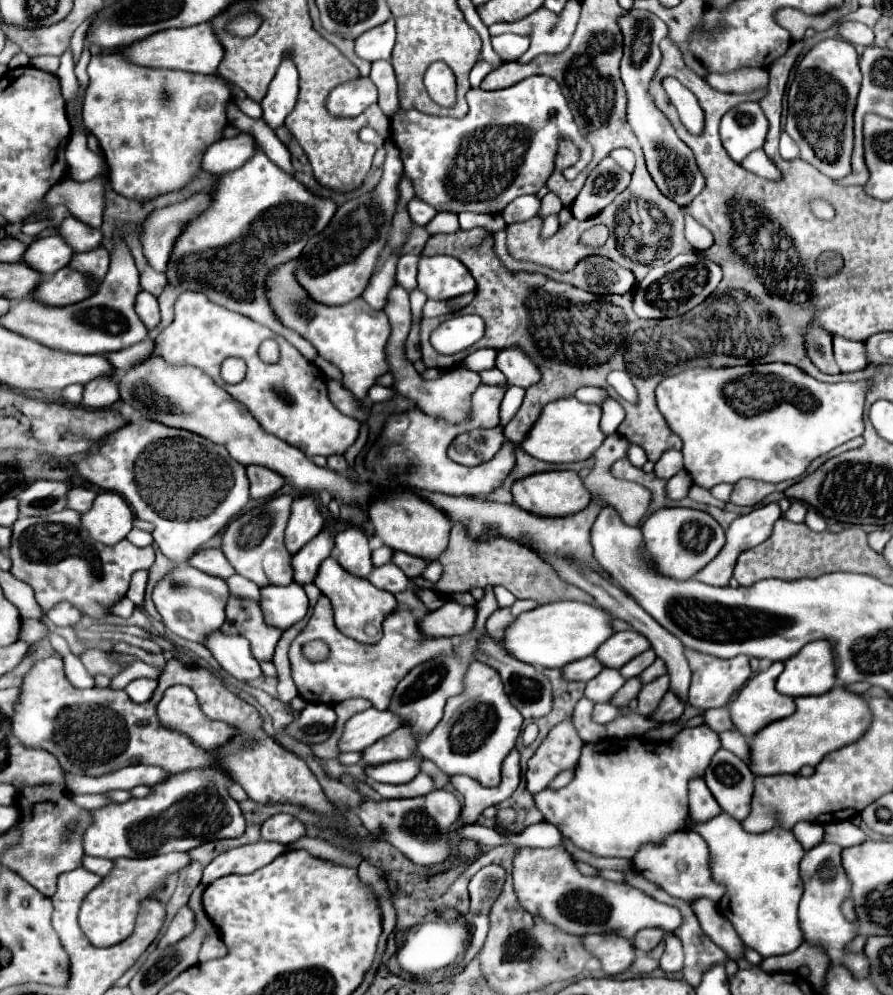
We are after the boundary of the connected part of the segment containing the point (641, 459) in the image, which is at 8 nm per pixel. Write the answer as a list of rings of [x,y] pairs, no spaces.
[[[631,443],[629,449],[627,449],[627,459],[635,465],[635,467],[643,467],[647,463],[647,455],[643,449],[639,449],[639,445]]]

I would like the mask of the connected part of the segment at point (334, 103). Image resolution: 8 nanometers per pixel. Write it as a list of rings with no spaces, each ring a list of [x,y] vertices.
[[[355,79],[335,87],[327,95],[325,109],[335,117],[353,117],[357,115],[357,107],[377,103],[377,99],[377,87],[371,83],[371,79]]]

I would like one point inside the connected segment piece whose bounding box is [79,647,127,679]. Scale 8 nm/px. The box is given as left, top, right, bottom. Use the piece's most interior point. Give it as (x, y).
(98, 662)

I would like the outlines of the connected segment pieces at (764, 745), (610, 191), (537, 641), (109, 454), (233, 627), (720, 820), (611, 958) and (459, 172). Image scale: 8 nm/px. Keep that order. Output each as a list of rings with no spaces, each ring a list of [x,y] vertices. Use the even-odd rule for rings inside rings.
[[[835,687],[819,697],[797,697],[795,713],[769,723],[749,741],[749,769],[753,775],[799,773],[803,765],[817,765],[827,753],[841,749],[861,737],[871,721],[867,699]]]
[[[629,149],[613,150],[589,173],[585,187],[573,201],[573,217],[589,219],[601,213],[621,191],[627,189],[634,166],[635,159]]]
[[[559,601],[549,605],[539,605],[533,611],[525,611],[505,629],[501,647],[515,659],[529,663],[533,667],[561,669],[571,661],[589,657],[595,649],[609,639],[613,633],[609,625],[609,615],[593,605],[579,601]]]
[[[143,419],[143,423],[127,423],[105,435],[87,451],[87,459],[77,463],[75,469],[91,485],[123,495],[135,517],[155,525],[151,535],[157,547],[163,551],[165,557],[179,565],[187,563],[195,549],[199,549],[213,535],[223,531],[229,521],[235,519],[247,507],[249,501],[249,481],[245,475],[245,467],[231,459],[227,449],[187,429],[167,427],[151,419]]]
[[[231,597],[227,603],[227,619],[221,631],[227,635],[245,637],[257,661],[271,661],[273,649],[281,637],[281,629],[265,625],[257,601],[235,597]]]
[[[719,813],[703,825],[687,823],[689,829],[697,831],[707,841],[711,853],[711,877],[725,889],[717,903],[719,911],[733,923],[741,941],[761,957],[795,951],[803,943],[797,907],[803,895],[799,861],[805,853],[797,837],[781,827],[767,833],[747,833],[741,823],[727,813]]]
[[[613,933],[607,935],[585,935],[583,947],[601,961],[601,969],[607,975],[617,975],[629,969],[635,959],[635,947],[629,939],[615,937]]]
[[[533,75],[501,91],[469,91],[467,103],[469,113],[463,119],[433,117],[421,111],[405,109],[397,109],[391,115],[391,139],[401,151],[403,175],[411,179],[415,197],[433,205],[437,211],[473,211],[497,215],[515,197],[537,193],[553,173],[553,163],[561,139],[573,141],[579,147],[579,159],[591,161],[591,147],[587,141],[583,141],[583,135],[579,133],[567,101],[559,89],[559,83],[547,75]]]

